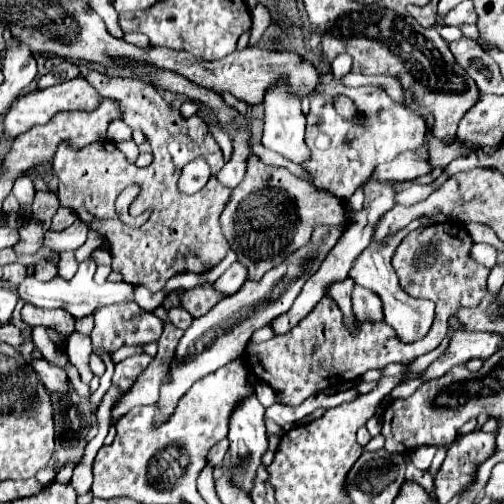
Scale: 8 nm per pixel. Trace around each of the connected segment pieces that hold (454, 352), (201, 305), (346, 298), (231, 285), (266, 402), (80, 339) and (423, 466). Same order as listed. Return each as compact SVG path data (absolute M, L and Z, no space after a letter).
M457 332L451 342L447 352L435 360L423 374L423 380L433 380L433 378L441 378L443 374L447 374L453 366L461 366L467 360L479 358L479 360L487 360L491 358L497 350L501 350L503 346L503 336L501 334L491 334L491 332Z
M209 284L197 286L183 294L183 308L187 308L191 312L191 316L197 318L197 316L209 312L211 306L215 306L221 298L223 298L223 294L215 294L215 290Z
M345 280L345 282L335 282L335 286L331 286L331 290L327 290L327 296L331 296L337 306L341 308L343 312L343 320L345 320L345 326L347 330L357 336L359 334L359 326L355 326L357 318L353 314L353 304L351 304L351 290L353 290L355 282L353 280Z
M235 262L235 264L213 284L213 288L215 288L217 292L223 292L225 296L231 296L231 294L235 294L235 292L243 286L245 280L247 280L247 270L243 270L243 266L239 266L239 262Z
M258 381L255 386L255 392L258 400L265 408L268 408L271 404L275 403L275 392L265 382Z
M74 332L68 340L67 355L71 363L77 368L81 379L89 384L94 377L89 368L89 357L93 352L91 339L89 336Z
M421 446L410 452L410 458L416 468L427 471L437 450L435 446Z

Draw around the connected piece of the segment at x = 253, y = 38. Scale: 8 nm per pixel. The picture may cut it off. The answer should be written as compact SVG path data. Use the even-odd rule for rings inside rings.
M257 2L255 8L251 10L251 16L253 16L253 28L251 28L249 44L257 44L263 36L263 32L271 26L271 12L263 2Z

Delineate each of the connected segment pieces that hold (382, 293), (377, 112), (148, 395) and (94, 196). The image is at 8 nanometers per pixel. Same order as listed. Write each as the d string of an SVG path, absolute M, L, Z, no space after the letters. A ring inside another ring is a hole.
M417 219L401 230L399 234L389 236L385 244L371 242L371 246L367 246L367 250L363 250L363 254L355 260L355 266L351 268L351 274L349 274L359 286L373 290L383 300L385 322L397 332L399 340L405 342L405 344L413 344L413 342L421 340L423 336L427 336L427 332L431 328L431 322L433 322L433 308L435 308L435 304L431 300L417 300L417 298L409 296L407 292L403 292L403 288L399 284L399 278L397 278L397 274L391 266L391 256L393 256L395 248L399 246L401 238L419 227L421 227L421 222Z
M341 54L331 64L333 80L319 88L319 94L310 98L310 110L307 114L307 146L311 148L311 162L303 166L313 176L313 186L325 188L337 198L349 200L351 194L367 182L375 168L383 162L395 160L401 152L417 150L425 140L425 122L415 118L415 114L403 110L401 104L393 102L383 88L379 86L359 86L349 88L343 84L343 76L351 72L352 57ZM337 94L349 96L357 110L365 114L365 124L353 124L345 118L339 118L331 106L331 98Z
M159 306L155 312L155 316L163 318L163 322L167 322L163 336L159 338L157 346L159 352L157 356L151 360L151 364L139 374L137 382L133 384L133 388L117 402L117 406L113 408L113 418L111 424L115 422L115 418L119 418L119 414L125 414L129 408L133 406L143 406L143 404L155 404L159 400L159 388L171 380L171 362L175 358L175 346L179 344L179 338L183 336L183 330L173 326L167 318L167 310L163 306Z
M93 68L85 70L83 78L91 82L101 96L113 98L123 106L125 124L131 126L131 130L141 130L151 142L153 162L147 168L137 168L121 156L121 150L115 148L113 142L107 140L93 142L83 150L59 146L53 158L53 170L59 178L61 206L75 210L77 218L83 220L89 230L107 240L113 256L111 266L115 272L121 272L127 282L145 286L149 292L159 292L165 282L181 270L211 270L229 250L229 242L221 234L219 214L231 192L225 190L215 178L225 162L219 144L209 132L209 126L199 116L191 116L187 120L181 118L179 110L171 110L159 92L141 80L121 78ZM197 156L203 156L211 166L211 178L203 190L199 190L195 196L187 196L177 190L177 178L181 168ZM131 184L141 188L131 206L131 214L139 216L149 212L149 220L139 230L123 226L115 214L115 198Z

